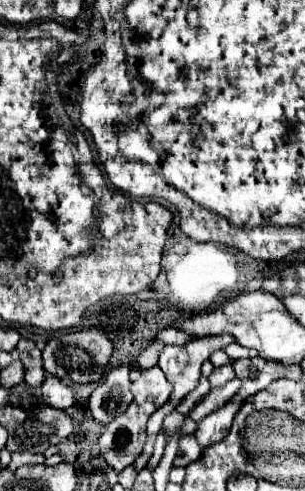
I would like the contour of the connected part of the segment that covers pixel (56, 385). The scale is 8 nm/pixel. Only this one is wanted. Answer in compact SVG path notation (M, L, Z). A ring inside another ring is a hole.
M47 376L45 382L43 382L43 400L49 404L49 406L55 406L55 408L61 408L61 410L67 410L73 406L75 398L73 398L73 390L69 384L65 384L61 378L57 376Z

